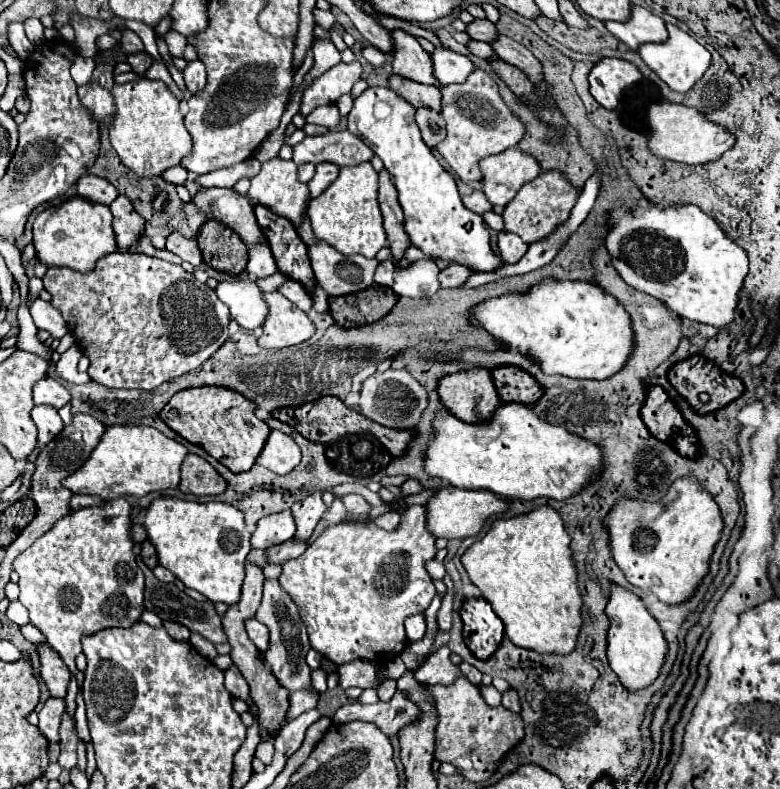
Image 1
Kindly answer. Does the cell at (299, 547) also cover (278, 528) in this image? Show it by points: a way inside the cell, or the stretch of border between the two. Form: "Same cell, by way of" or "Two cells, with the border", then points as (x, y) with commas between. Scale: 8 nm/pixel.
Two cells, with the border (266, 550), (268, 548), (271, 548), (272, 546), (277, 546), (282, 544), (282, 542), (287, 542), (288, 540), (293, 539)

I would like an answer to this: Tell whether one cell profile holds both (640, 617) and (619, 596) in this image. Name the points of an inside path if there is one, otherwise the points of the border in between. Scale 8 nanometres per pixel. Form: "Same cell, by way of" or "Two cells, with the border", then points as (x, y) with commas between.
Same cell, by way of (628, 608)

